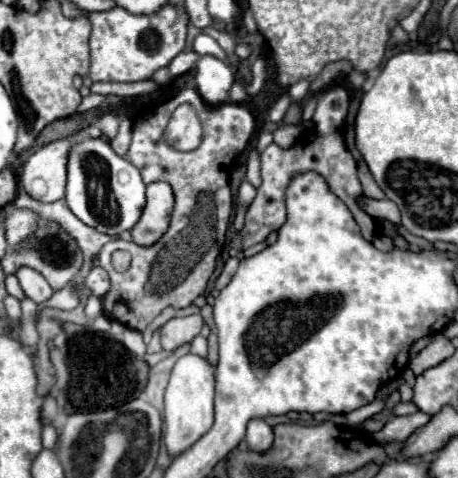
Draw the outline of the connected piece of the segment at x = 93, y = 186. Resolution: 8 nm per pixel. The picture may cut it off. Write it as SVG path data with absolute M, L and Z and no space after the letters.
M85 137L73 141L67 157L65 199L73 215L77 215L85 225L117 237L119 233L131 229L141 217L145 205L145 183L141 181L137 167L125 157L119 157L107 139Z

